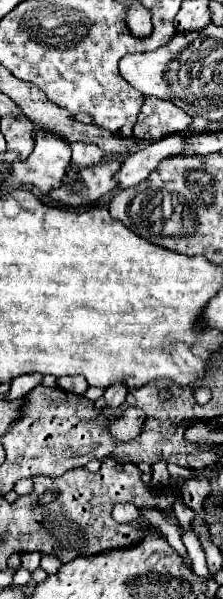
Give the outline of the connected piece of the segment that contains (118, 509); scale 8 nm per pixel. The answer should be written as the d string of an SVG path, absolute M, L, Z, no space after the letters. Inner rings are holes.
M117 504L113 508L113 518L117 522L133 522L139 518L139 510L133 504Z

